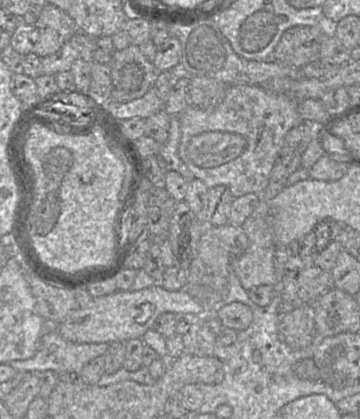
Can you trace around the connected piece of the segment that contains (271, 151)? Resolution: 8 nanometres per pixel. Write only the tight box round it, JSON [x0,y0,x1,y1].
[179,85,302,199]

